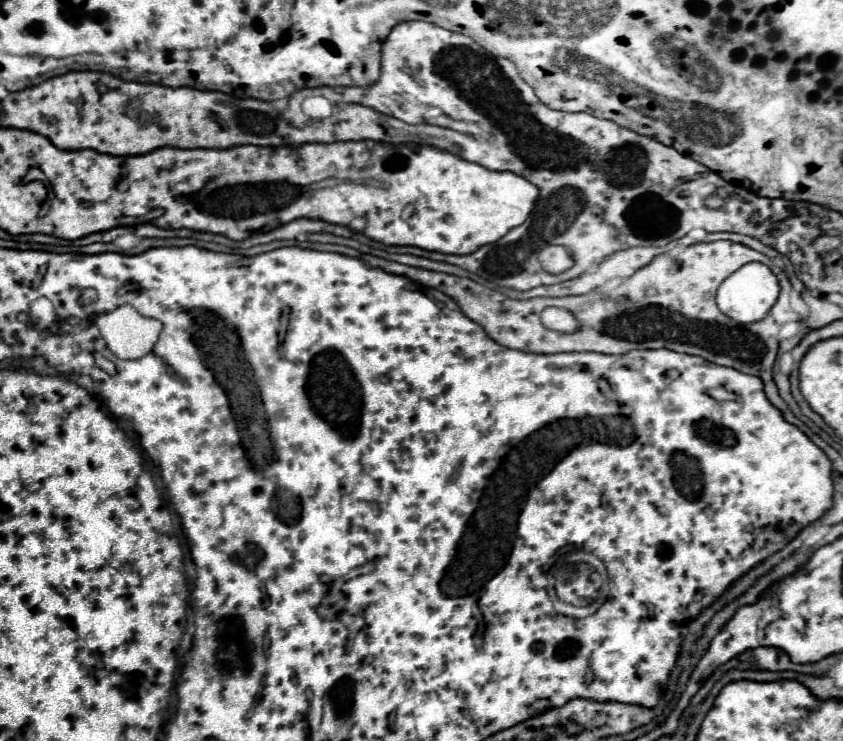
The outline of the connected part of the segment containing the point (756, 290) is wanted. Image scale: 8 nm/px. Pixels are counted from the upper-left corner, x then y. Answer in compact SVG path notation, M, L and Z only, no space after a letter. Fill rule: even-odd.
M749 262L741 266L737 272L733 272L717 290L717 306L723 314L733 318L739 324L751 324L771 310L771 306L777 302L779 296L779 282L777 276L761 262Z

